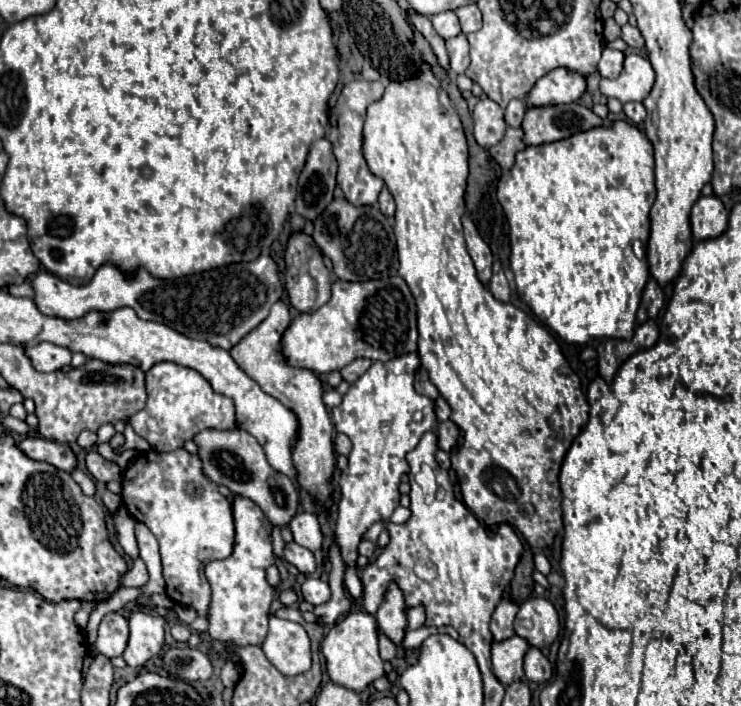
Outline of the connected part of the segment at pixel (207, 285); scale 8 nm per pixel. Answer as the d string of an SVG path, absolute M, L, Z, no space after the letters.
M262 254L252 262L228 264L174 280L158 280L144 268L128 274L114 264L104 264L98 268L94 278L82 286L74 286L50 272L38 272L32 286L36 290L34 302L42 314L72 320L82 318L90 310L116 310L130 306L142 320L166 324L184 336L206 340L210 346L224 350L230 350L244 334L254 330L284 292L276 262L268 254Z

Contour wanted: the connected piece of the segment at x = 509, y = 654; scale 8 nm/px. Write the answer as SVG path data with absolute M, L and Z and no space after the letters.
M518 634L492 644L492 670L502 684L510 684L514 680L524 678L522 660L528 648L530 644Z

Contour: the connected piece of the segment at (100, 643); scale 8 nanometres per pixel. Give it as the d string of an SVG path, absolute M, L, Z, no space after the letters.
M106 614L98 628L98 638L92 644L94 654L104 654L106 658L122 656L128 642L128 620L118 614Z

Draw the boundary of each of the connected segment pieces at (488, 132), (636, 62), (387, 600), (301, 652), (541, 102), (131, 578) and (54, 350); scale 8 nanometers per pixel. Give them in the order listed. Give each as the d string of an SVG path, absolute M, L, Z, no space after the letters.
M488 98L478 100L472 118L474 118L474 136L480 146L490 148L502 140L506 122L504 122L504 110L496 102Z
M626 54L624 70L616 80L602 80L600 92L620 102L644 100L654 86L654 70L648 58L640 54Z
M390 584L390 588L384 596L384 602L376 612L376 620L378 620L380 630L386 632L394 640L394 644L398 646L398 656L404 658L406 650L400 648L400 640L406 630L406 612L404 612L402 592L394 584Z
M270 616L270 628L262 648L266 658L286 676L296 676L310 668L310 638L296 622Z
M556 68L548 72L534 84L528 92L526 104L528 106L548 106L548 104L570 104L584 96L586 92L586 78L578 76L578 72L570 72L570 68Z
M134 560L134 566L124 574L122 586L142 586L148 582L148 570L142 560Z
M40 342L38 346L26 348L26 354L30 356L34 368L40 372L60 370L62 366L70 364L70 358L72 358L72 352L68 348L62 348L50 342Z

